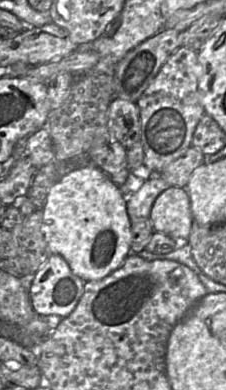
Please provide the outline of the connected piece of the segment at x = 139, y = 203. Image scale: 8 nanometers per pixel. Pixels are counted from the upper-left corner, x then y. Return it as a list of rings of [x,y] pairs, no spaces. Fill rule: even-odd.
[[[151,172],[139,190],[134,192],[126,202],[126,211],[130,222],[148,218],[155,199],[168,187],[170,184],[162,179],[159,173]]]

